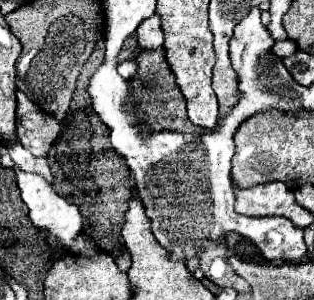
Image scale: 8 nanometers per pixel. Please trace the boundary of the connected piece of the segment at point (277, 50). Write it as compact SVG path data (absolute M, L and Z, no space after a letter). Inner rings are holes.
M283 40L283 42L273 44L273 54L277 58L287 58L287 56L291 56L295 52L297 52L297 44L293 44L291 40Z

